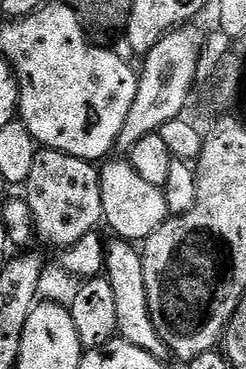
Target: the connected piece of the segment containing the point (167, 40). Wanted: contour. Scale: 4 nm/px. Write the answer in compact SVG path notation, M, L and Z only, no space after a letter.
M177 26L165 34L143 57L144 69L138 72L138 90L134 94L134 106L130 106L130 114L126 114L126 122L122 122L122 130L116 139L116 148L128 154L134 146L138 146L138 138L146 138L159 132L166 122L184 116L184 107L188 104L188 95L193 95L198 84L196 71L200 68L200 47L204 40L196 26Z

